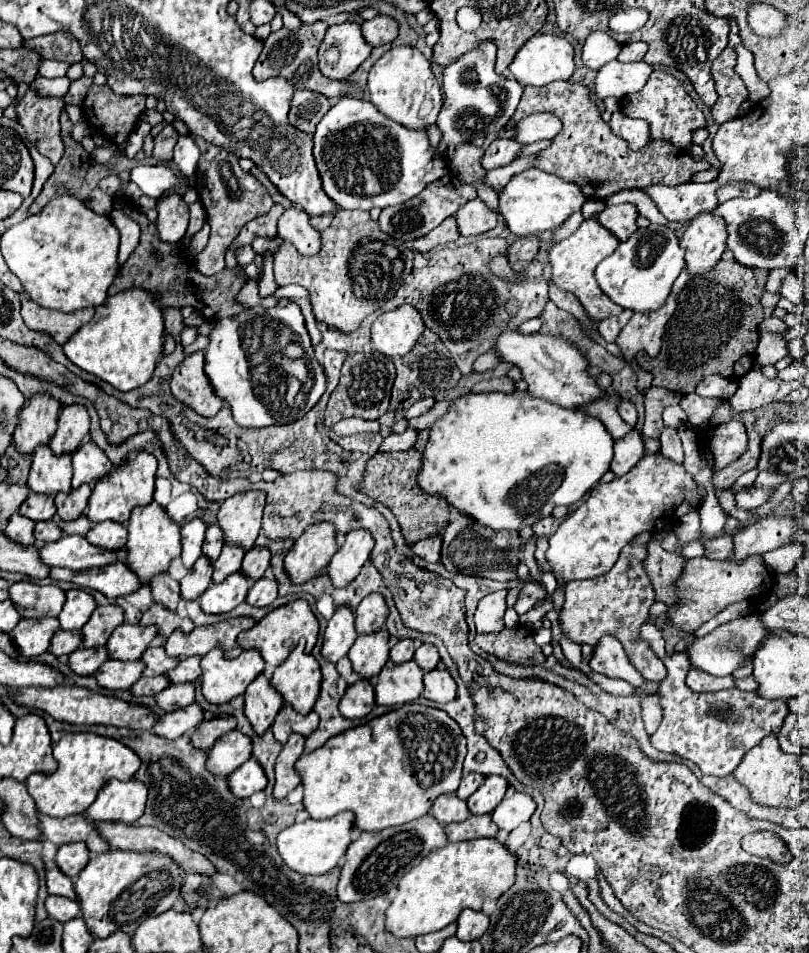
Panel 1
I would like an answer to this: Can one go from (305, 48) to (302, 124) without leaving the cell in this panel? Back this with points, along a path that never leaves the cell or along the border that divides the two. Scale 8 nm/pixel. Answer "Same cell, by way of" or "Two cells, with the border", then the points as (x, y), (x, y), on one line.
Two cells, with the border (295, 89), (312, 90), (313, 92), (324, 94), (325, 96), (327, 96), (327, 98), (333, 100)

